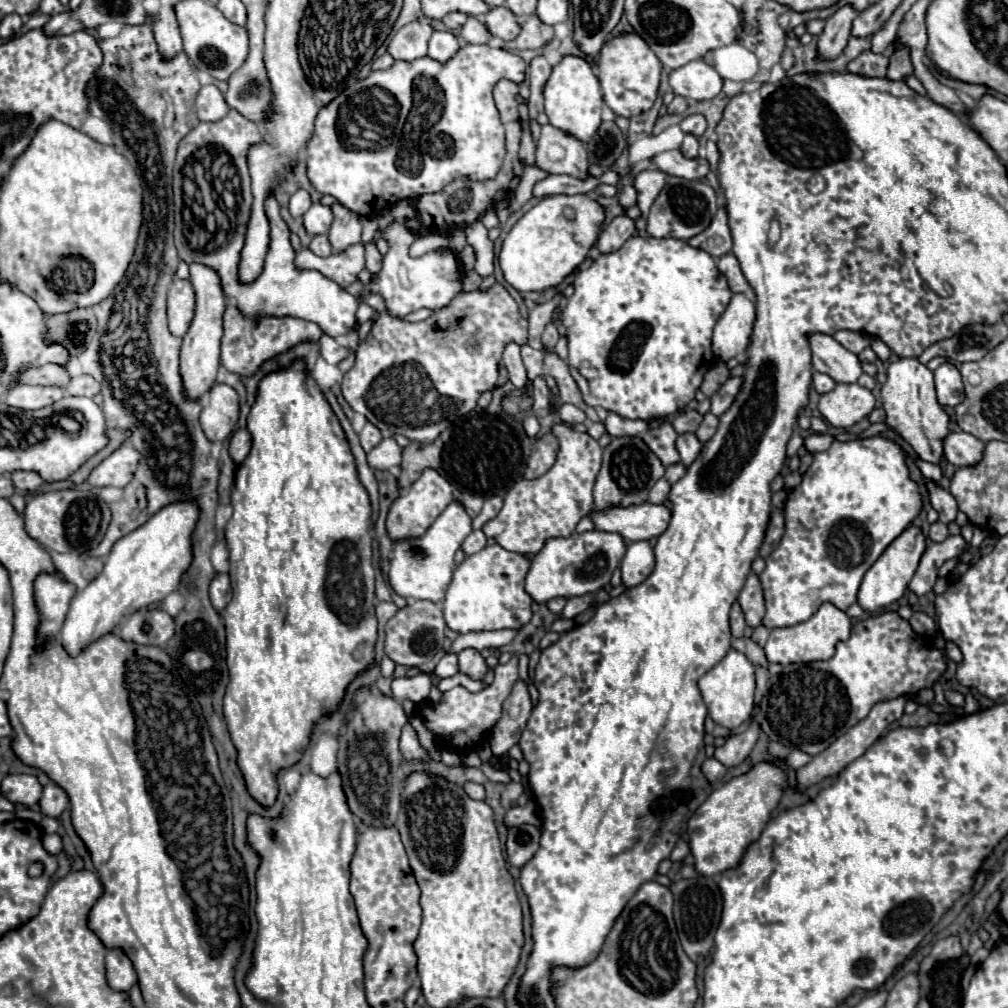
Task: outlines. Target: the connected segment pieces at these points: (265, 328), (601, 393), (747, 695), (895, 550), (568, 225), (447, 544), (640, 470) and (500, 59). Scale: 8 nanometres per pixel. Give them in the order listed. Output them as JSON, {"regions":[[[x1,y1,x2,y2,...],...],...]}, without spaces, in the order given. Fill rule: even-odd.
{"regions":[[[236,308,226,310,224,336,222,336,222,366,236,376,254,376,264,362,288,352,296,344,318,342,322,330,314,322,298,320,298,318,260,318,250,320,244,318]],[[632,236,630,240,624,242,622,248,618,248,616,252,610,254,600,254,590,268,582,270,576,280,574,280,574,294,568,300,566,310,562,312,562,322,568,328,566,338,568,338,568,366,570,372,574,376,574,380,578,382,584,402,592,408,602,406,608,412,616,412,624,418,640,418,640,420,652,420,652,418,662,418,662,416,670,416,674,414,678,408,686,406,690,400,694,400,696,390,700,388,704,374,714,366,714,354,710,352,710,336,714,330,714,324,718,322,718,316,722,316,722,312,726,310,726,304,730,304,730,288,726,288,726,276,722,276,722,272,718,272,716,260,708,254,702,252,700,248,692,248,688,246,688,242,684,240,676,240,676,238,652,238,652,236]],[[732,648,710,672,706,672,698,680,698,688,702,692,702,698,708,706,708,714,712,716,712,720,728,730,738,728,744,720,750,718,754,708,754,690,756,690,754,664,742,652]],[[910,524,898,538,894,538,888,548,882,552,882,556,870,566,870,570,864,574,860,592,858,592,858,604,868,612,880,612,884,606,900,600,908,588,908,582,912,580,918,562,926,550,926,536,922,530,914,524]],[[586,194,548,196,530,208,506,234,500,250,500,268,508,284,520,292,542,292,558,286,574,268,578,268,594,246,602,224,604,206]],[[452,502,434,520,424,536,412,540,400,540,394,544,394,560,390,562,390,586,398,596,412,600,443,600,452,582,454,554,460,550,464,538,472,532,472,518,466,514,460,502]],[[640,436,630,438,614,438,602,456,602,468,594,486,594,506,610,508,610,504,618,504,626,508,626,504,644,504,648,500,648,490,664,476,662,462,654,456,654,452,644,444]],[[464,44,448,62,424,56,412,62,394,62,388,70,370,72,368,78,358,80,354,88,346,88,318,112,314,134,306,144,310,184,322,194,332,194,348,210,376,218,398,200,440,192,456,178,478,182,494,178,502,168,506,148,492,88,502,78,522,82,524,72,526,64,520,56,486,44]]]}

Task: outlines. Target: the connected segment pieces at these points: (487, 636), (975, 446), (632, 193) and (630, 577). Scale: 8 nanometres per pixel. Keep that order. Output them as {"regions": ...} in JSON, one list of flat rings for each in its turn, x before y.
{"regions":[[[498,630,498,632,470,632,462,634,454,640,452,652,462,652,466,648,474,648,482,652,484,648,502,648,514,640,518,630]],[[950,432,944,440,944,458,956,468,978,464,982,460,984,442,966,432]],[[626,184,626,186,622,188,622,192,618,194,618,200,620,200,620,206,622,206,624,210,636,206,636,190,634,190,634,186,632,186,632,184]],[[632,542,622,560,622,582,632,588,642,584,654,570,654,548,650,542]]]}

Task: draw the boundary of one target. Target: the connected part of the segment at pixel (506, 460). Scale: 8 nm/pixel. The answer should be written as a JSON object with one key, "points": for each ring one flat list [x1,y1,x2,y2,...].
{"points":[[494,396,488,408,472,410,466,420,448,426,432,444,410,442,410,446,402,452,402,476,398,478,398,486,406,488,418,480,424,468,434,468,450,484,468,494,482,498,494,494,504,496,512,484,524,476,530,450,532,438,528,438,518,420,514,420,508,412,502,412,500,396]]}

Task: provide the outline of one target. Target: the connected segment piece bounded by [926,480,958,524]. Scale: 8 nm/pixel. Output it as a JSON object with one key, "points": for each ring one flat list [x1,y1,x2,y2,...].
{"points":[[928,480,926,482,926,490,928,490,928,500,932,504,932,508,940,514,940,520,944,524,952,522,956,518,956,512,958,512,958,504,956,500,952,498,952,494,944,488,940,488,936,482]]}

